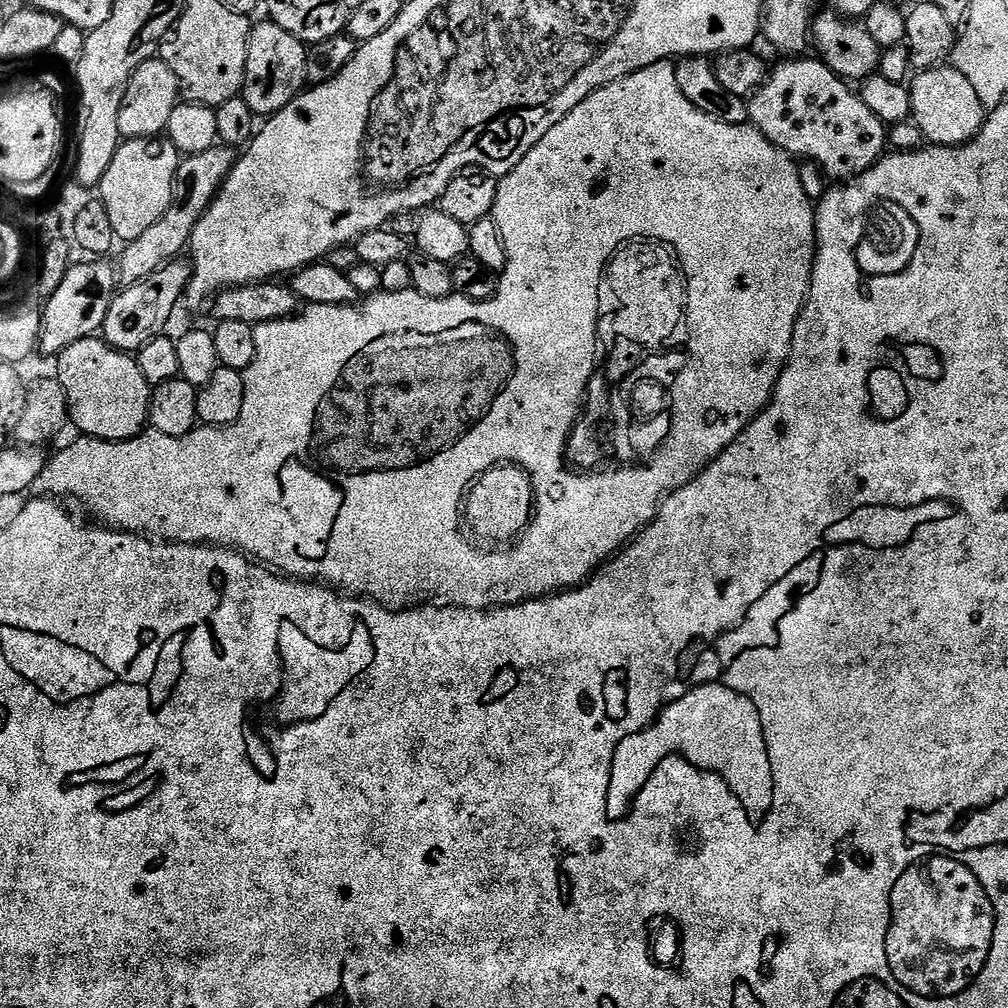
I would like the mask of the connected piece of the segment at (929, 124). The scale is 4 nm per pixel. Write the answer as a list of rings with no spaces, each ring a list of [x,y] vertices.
[[[941,66],[939,68],[926,68],[915,73],[916,81],[910,84],[912,97],[911,119],[916,120],[920,132],[925,136],[927,143],[942,148],[956,148],[960,144],[969,144],[979,134],[986,119],[986,109],[982,98],[974,91],[974,86],[957,68]]]

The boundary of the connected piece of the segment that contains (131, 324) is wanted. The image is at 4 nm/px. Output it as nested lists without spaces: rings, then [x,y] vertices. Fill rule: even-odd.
[[[177,258],[162,266],[150,278],[121,287],[112,299],[106,322],[102,329],[103,339],[120,352],[135,354],[141,352],[154,338],[165,335],[168,323],[176,312],[180,300],[185,299],[188,284],[192,281],[192,265],[187,259]]]

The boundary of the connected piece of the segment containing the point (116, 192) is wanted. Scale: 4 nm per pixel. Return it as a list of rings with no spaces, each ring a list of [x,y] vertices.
[[[167,138],[124,140],[121,143],[114,154],[114,162],[110,162],[110,170],[106,170],[98,185],[98,199],[106,206],[106,214],[110,214],[110,226],[114,226],[117,241],[142,238],[142,234],[170,210],[181,159],[180,151]]]

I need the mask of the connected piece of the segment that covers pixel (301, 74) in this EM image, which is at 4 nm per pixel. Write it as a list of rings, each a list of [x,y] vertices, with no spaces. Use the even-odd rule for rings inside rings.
[[[270,18],[253,23],[248,39],[246,54],[246,74],[242,99],[250,106],[257,117],[273,116],[278,110],[290,106],[294,98],[305,91],[308,78],[308,48],[290,30],[282,30]]]

